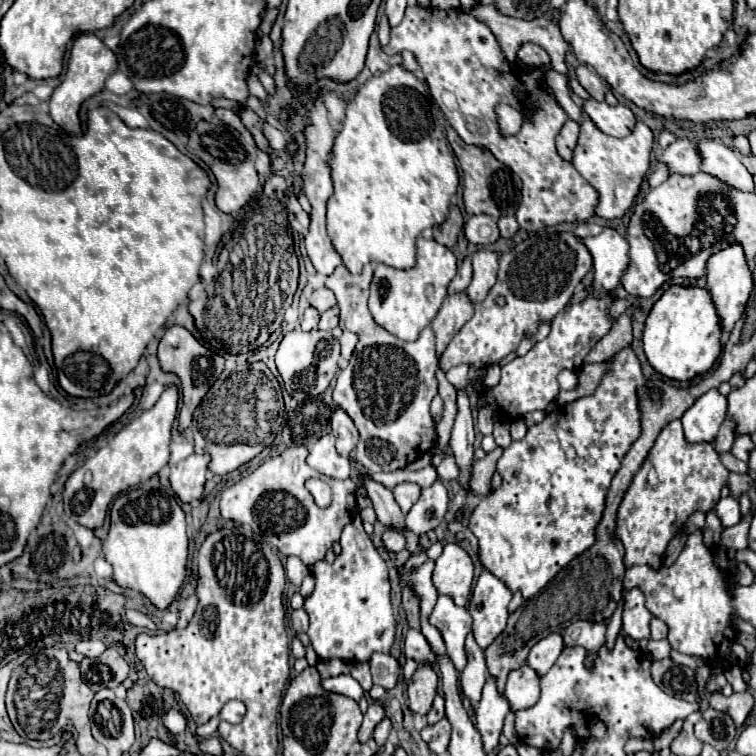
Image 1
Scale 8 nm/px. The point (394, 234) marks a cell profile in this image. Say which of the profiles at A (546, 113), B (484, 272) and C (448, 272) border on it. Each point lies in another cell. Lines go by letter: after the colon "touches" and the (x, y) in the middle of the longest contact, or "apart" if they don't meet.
A: touches (434, 102)
B: apart
C: touches (402, 268)

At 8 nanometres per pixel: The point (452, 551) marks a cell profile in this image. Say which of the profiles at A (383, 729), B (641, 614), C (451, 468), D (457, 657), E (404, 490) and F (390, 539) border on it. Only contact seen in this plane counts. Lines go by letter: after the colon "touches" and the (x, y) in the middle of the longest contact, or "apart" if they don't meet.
A: apart
B: apart
C: apart
D: touches (452, 600)
E: apart
F: apart

